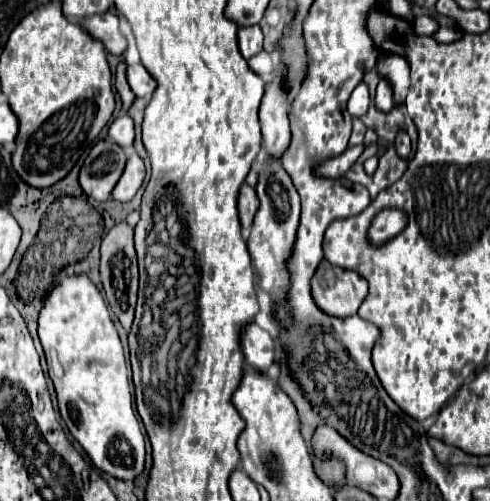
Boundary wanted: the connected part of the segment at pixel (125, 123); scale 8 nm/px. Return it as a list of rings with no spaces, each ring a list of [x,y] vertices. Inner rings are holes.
[[[128,115],[116,117],[110,127],[108,127],[108,137],[118,143],[122,149],[132,151],[132,141],[134,141],[134,123]]]

